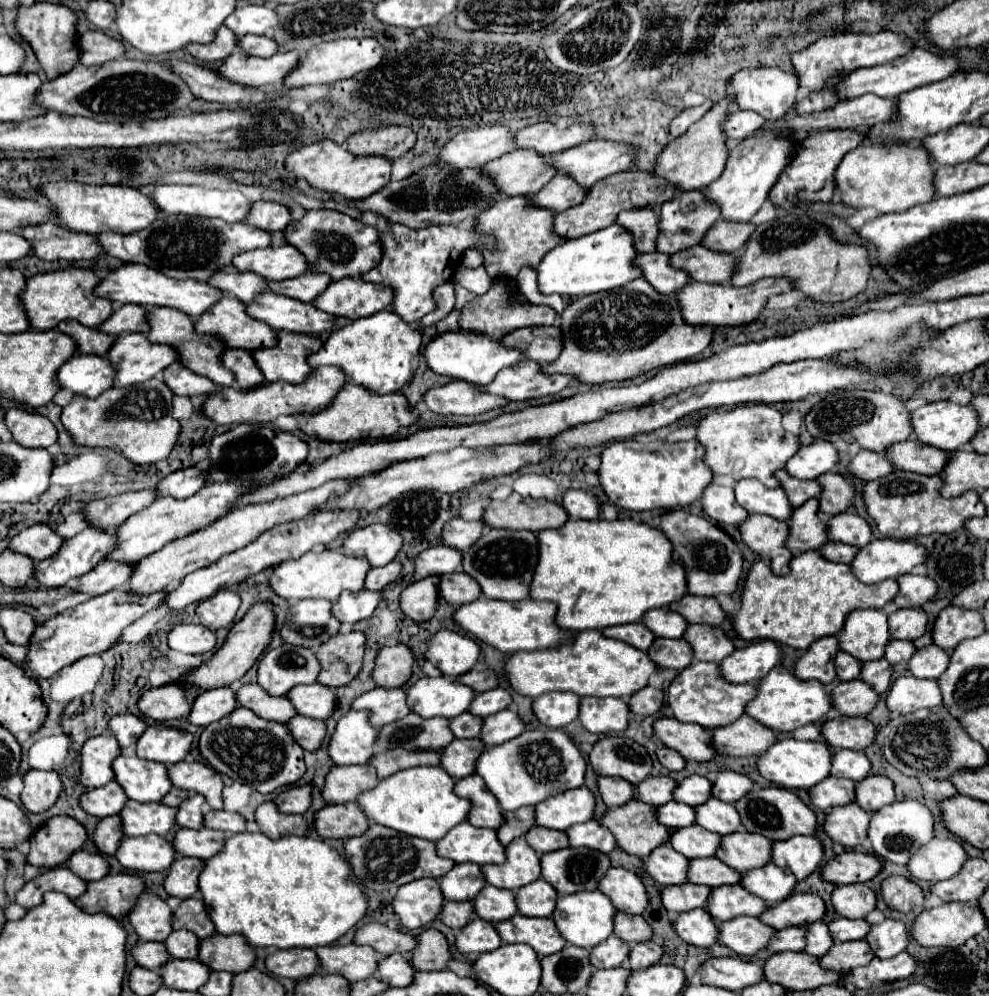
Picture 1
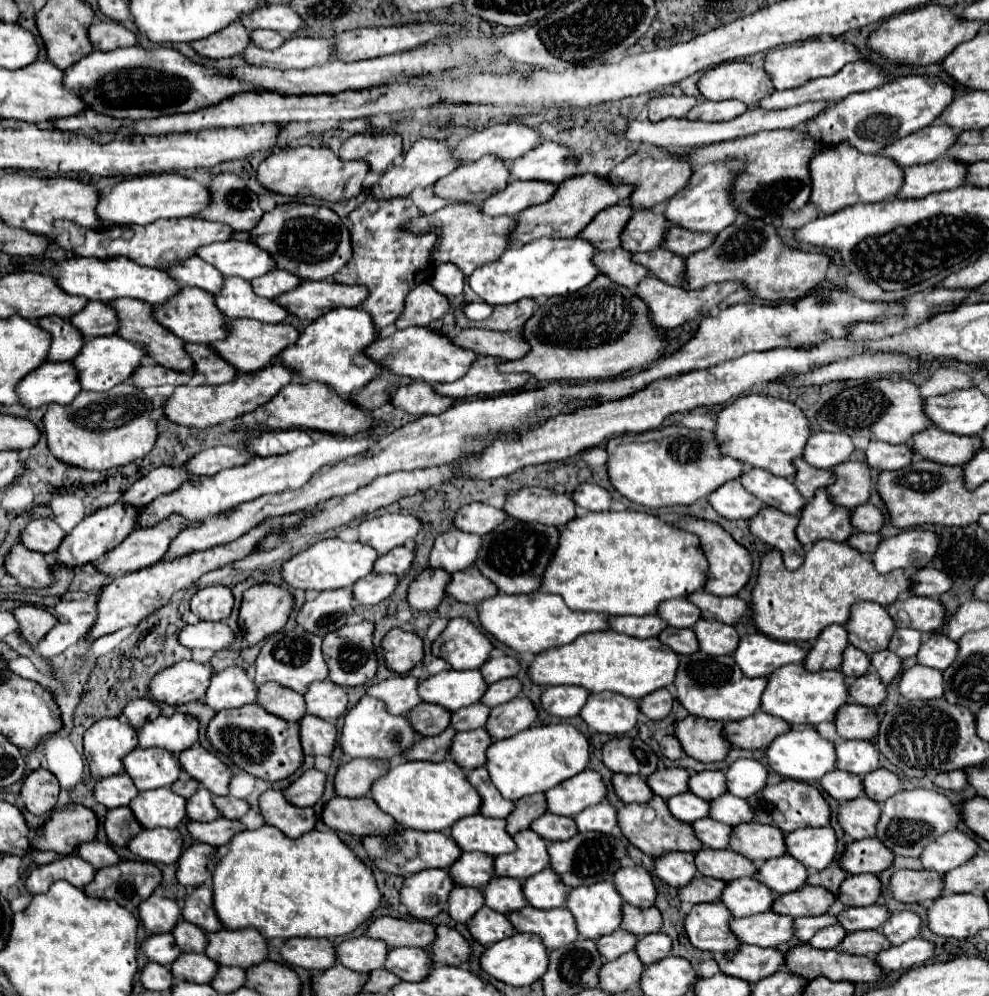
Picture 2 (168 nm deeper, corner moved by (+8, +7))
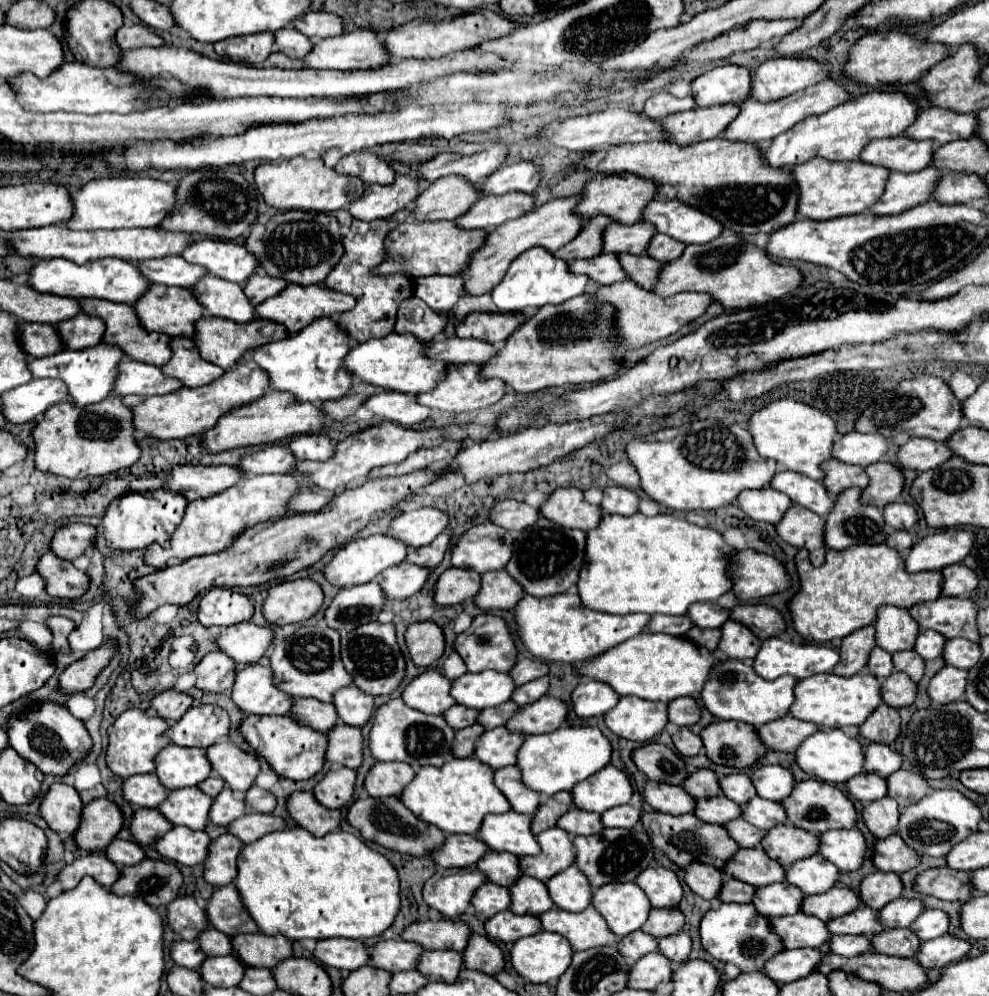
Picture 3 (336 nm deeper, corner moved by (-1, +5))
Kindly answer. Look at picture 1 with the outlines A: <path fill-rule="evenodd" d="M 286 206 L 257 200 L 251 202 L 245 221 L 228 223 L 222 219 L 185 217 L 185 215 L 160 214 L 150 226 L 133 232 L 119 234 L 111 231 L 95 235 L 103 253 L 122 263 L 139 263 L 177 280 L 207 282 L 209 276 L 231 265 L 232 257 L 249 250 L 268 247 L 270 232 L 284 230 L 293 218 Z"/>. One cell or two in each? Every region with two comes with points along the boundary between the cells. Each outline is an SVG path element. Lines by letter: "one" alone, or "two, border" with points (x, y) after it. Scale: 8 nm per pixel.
A: two, border (244, 221), (256, 228), (269, 232)

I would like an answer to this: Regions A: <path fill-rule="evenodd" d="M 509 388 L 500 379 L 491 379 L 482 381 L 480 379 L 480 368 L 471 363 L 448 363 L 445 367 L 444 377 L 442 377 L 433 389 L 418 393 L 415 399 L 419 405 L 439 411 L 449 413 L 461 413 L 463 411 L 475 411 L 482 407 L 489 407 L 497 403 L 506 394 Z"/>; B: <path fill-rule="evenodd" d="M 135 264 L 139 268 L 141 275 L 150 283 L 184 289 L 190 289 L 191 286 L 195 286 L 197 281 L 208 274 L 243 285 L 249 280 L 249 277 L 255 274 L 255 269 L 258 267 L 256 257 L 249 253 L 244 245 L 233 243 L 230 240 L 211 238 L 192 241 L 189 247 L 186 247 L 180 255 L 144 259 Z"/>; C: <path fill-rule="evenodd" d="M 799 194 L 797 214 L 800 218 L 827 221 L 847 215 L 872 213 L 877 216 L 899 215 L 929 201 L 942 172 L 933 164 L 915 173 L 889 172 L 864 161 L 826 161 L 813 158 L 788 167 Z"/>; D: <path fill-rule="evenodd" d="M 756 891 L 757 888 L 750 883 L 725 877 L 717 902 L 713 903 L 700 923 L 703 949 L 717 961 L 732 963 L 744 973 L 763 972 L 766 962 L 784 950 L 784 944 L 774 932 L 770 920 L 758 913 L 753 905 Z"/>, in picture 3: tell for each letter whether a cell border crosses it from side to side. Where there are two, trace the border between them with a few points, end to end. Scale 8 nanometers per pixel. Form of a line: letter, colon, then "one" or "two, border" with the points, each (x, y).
A: one
B: two, border (179, 256), (182, 256), (188, 262), (198, 264), (208, 273)
C: two, border (890, 172), (882, 192), (867, 209), (867, 212)
D: two, border (716, 902), (734, 902), (752, 902)

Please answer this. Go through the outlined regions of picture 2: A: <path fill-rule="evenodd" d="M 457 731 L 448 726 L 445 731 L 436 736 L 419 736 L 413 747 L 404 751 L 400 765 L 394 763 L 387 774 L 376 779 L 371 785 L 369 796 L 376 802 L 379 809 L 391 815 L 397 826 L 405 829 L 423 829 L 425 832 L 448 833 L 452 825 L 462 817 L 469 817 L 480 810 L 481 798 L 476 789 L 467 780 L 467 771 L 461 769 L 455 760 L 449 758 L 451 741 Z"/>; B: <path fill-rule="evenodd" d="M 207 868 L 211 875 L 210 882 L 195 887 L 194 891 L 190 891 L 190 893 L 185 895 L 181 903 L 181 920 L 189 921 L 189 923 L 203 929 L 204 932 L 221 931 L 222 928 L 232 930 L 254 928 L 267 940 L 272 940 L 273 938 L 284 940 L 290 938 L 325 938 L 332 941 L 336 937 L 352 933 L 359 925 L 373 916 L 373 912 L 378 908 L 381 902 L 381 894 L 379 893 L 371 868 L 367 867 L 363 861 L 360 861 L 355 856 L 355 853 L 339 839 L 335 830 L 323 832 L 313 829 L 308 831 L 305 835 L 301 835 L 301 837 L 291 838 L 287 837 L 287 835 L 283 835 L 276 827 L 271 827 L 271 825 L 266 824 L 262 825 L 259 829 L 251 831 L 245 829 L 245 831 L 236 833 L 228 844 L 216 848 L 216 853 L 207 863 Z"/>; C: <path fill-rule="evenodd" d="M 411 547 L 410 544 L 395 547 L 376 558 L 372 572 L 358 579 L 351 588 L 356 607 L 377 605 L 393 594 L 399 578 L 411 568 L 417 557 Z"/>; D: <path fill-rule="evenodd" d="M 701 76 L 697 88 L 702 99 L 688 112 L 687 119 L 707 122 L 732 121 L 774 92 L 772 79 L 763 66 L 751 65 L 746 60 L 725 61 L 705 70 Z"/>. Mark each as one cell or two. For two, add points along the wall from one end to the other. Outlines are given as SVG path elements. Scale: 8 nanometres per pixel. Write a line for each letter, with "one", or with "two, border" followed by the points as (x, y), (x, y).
A: two, border (448, 758), (446, 757), (441, 761), (401, 760)
B: two, border (210, 882), (213, 910), (223, 927)
C: two, border (372, 572), (391, 573), (399, 577)
D: two, border (702, 99), (726, 100), (733, 98), (744, 102), (749, 107)

